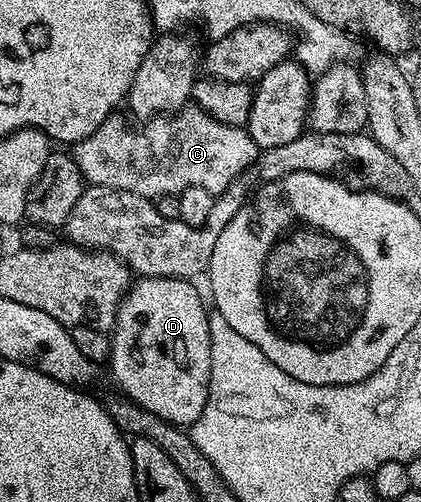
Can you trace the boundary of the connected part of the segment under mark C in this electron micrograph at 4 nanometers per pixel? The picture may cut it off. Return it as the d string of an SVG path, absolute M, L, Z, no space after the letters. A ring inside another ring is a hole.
M197 106L179 108L173 114L151 116L138 126L142 128L133 128L124 117L118 115L112 114L91 136L73 145L74 161L76 166L80 166L83 181L87 185L131 191L132 194L142 195L153 202L158 200L157 196L174 198L189 188L203 188L219 194L233 180L248 173L246 171L250 167L253 169L259 159L260 149L245 127L220 122Z

